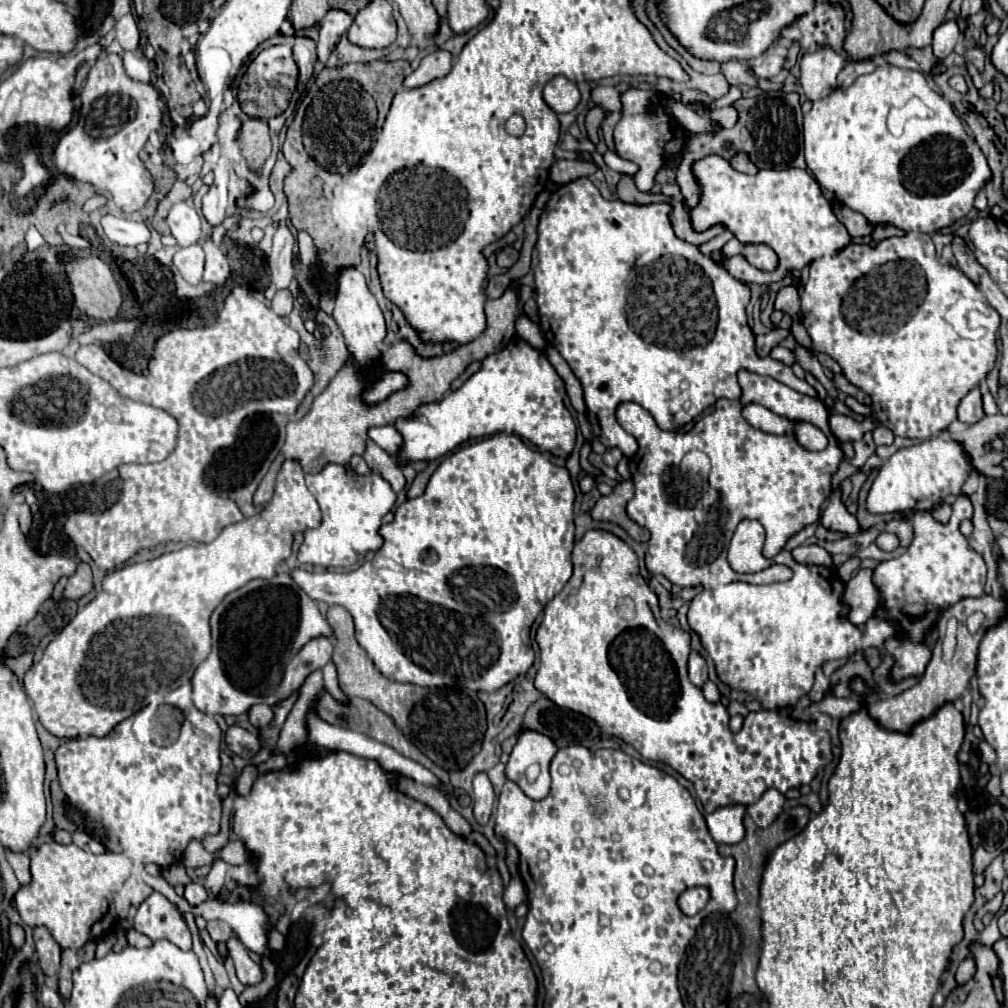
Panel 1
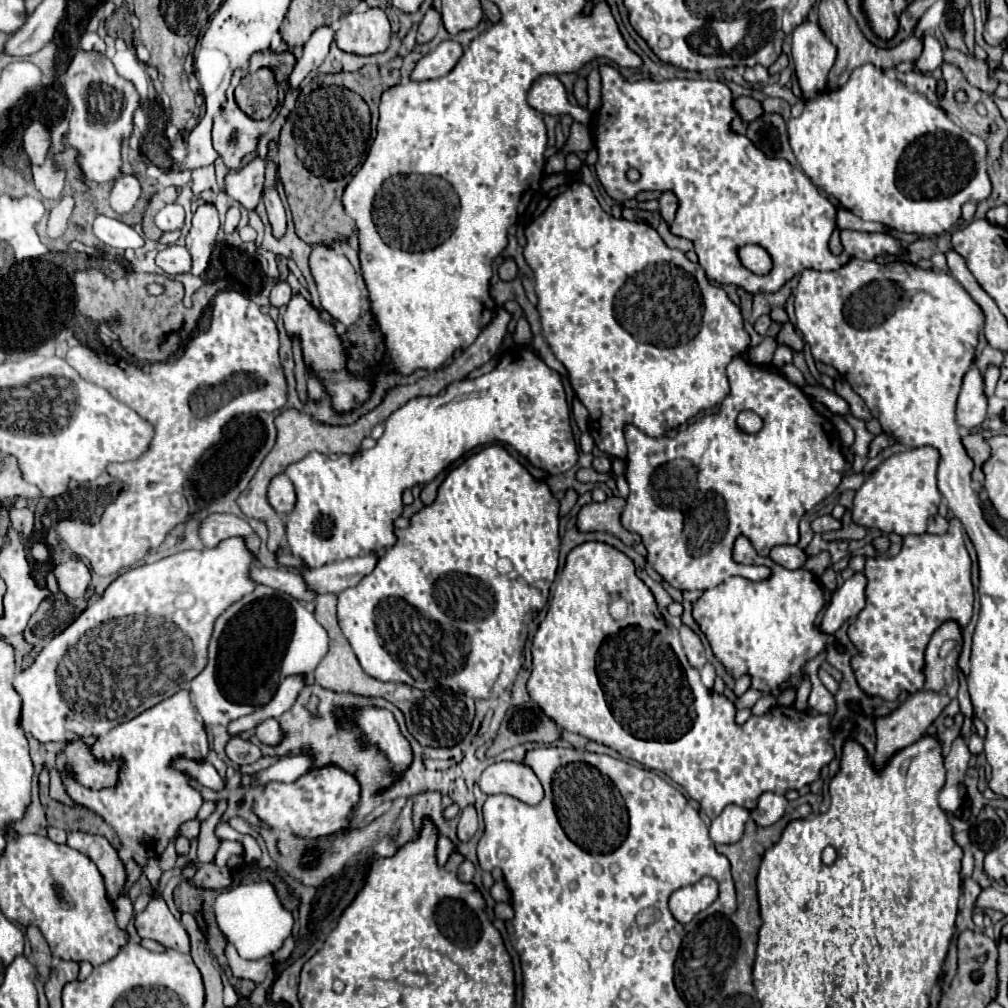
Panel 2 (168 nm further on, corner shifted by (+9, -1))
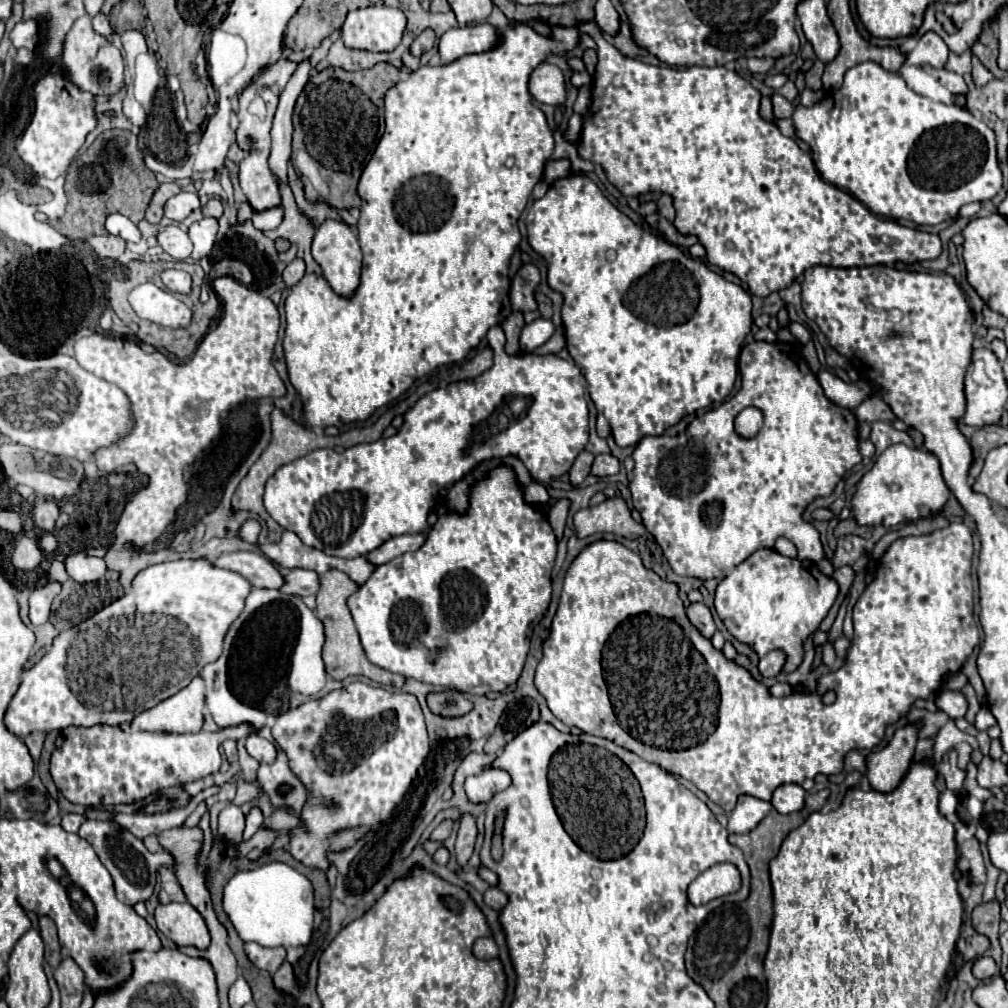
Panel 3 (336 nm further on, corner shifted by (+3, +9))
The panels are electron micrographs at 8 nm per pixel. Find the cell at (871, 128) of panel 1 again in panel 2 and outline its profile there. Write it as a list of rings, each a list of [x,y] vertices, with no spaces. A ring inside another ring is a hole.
[[[864,64],[864,66],[856,68],[844,86],[824,92],[824,94],[816,96],[814,100],[808,100],[804,104],[804,112],[798,118],[788,120],[788,136],[790,136],[790,146],[792,146],[792,152],[794,152],[800,168],[816,184],[816,188],[820,188],[828,196],[836,198],[842,208],[850,210],[858,218],[880,222],[880,224],[894,228],[898,232],[910,232],[910,234],[920,234],[920,236],[936,236],[936,234],[948,232],[958,222],[960,208],[964,202],[968,202],[968,200],[980,202],[990,196],[990,178],[986,174],[986,144],[984,144],[984,140],[970,132],[960,130],[938,104],[932,104],[924,94],[916,92],[914,88],[906,86],[904,82],[890,80],[880,68],[876,68],[872,64]]]

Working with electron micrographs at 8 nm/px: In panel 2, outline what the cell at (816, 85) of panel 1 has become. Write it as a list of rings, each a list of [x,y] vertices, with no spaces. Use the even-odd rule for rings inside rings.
[[[802,22],[792,32],[792,60],[804,100],[812,100],[826,90],[828,72],[834,64],[836,48],[820,32],[818,24]]]

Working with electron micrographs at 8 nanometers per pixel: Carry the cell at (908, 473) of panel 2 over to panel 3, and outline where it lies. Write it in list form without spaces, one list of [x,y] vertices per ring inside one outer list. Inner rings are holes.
[[[906,444],[888,446],[856,486],[852,496],[852,514],[860,526],[898,526],[904,522],[916,522],[920,518],[934,516],[942,510],[950,496],[950,490],[942,478],[940,462],[934,454],[910,448]]]

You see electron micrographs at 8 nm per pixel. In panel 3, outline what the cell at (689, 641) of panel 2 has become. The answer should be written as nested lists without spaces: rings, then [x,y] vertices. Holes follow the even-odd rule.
[[[702,602],[690,604],[690,606],[688,606],[688,618],[690,618],[690,622],[700,630],[702,636],[712,638],[712,634],[716,632],[716,624],[714,624],[712,612],[710,612],[710,608],[708,608],[706,604],[702,604]]]

